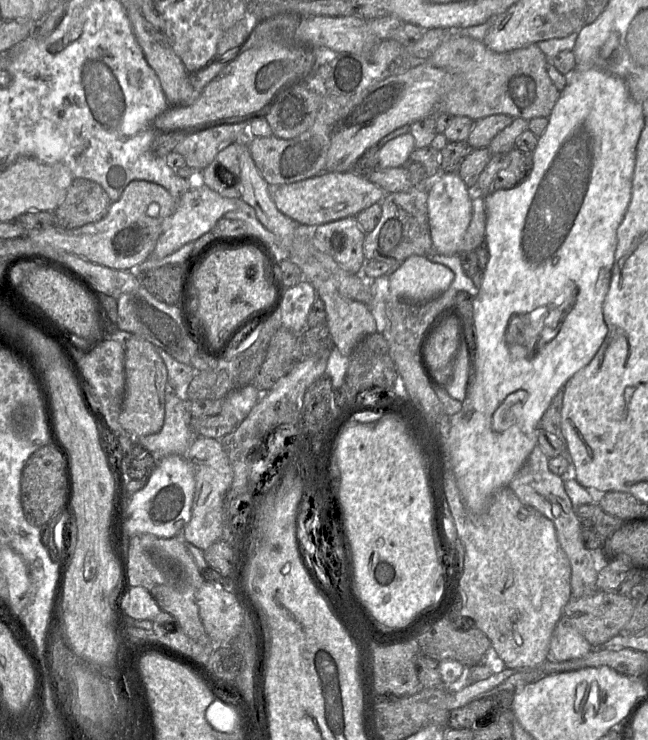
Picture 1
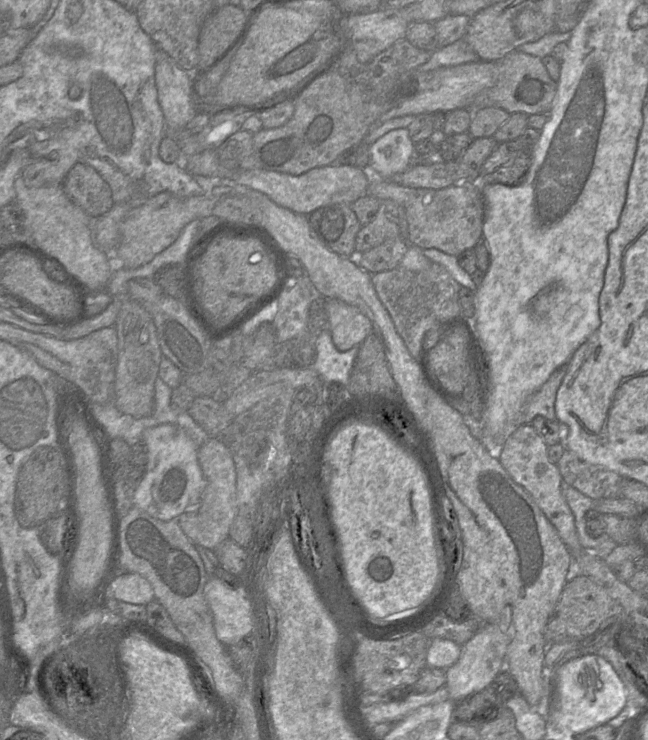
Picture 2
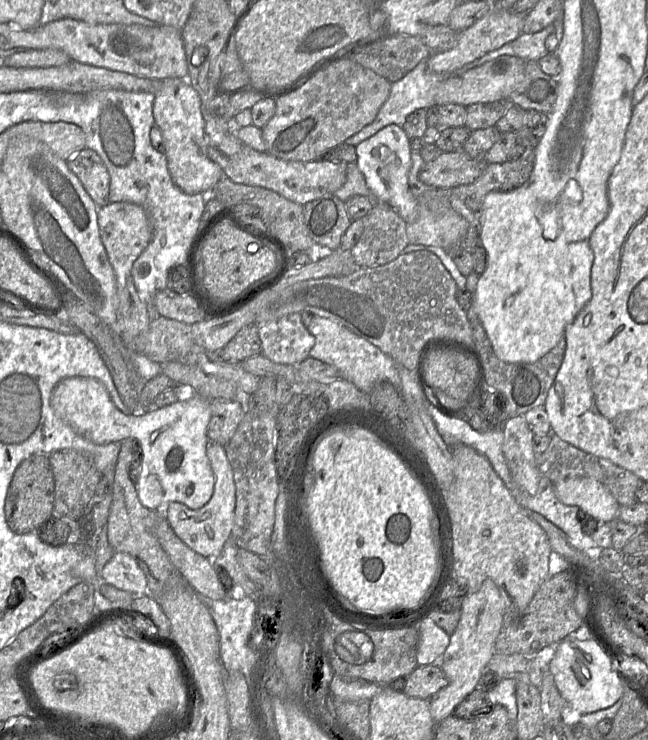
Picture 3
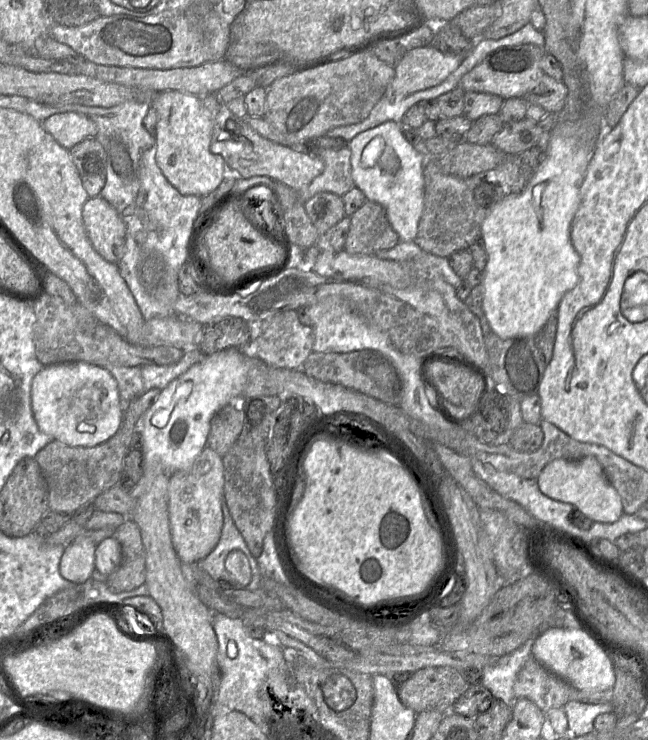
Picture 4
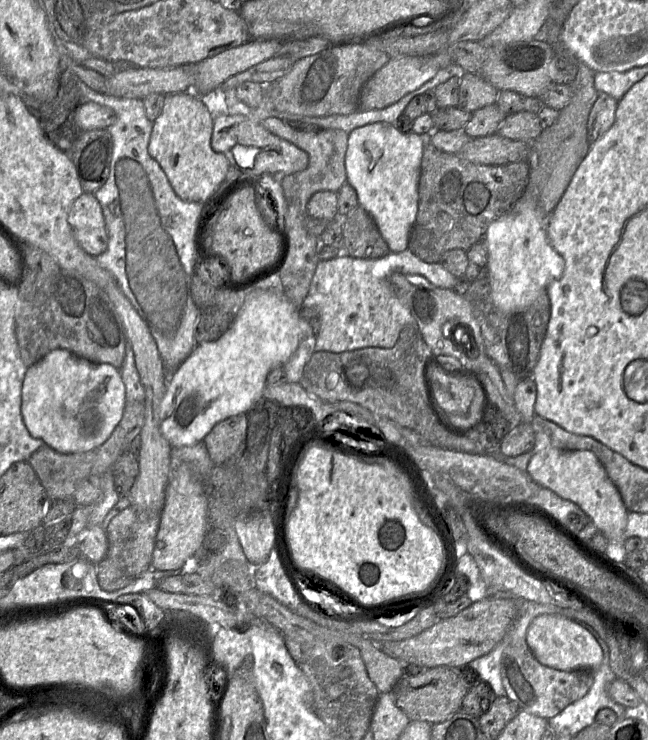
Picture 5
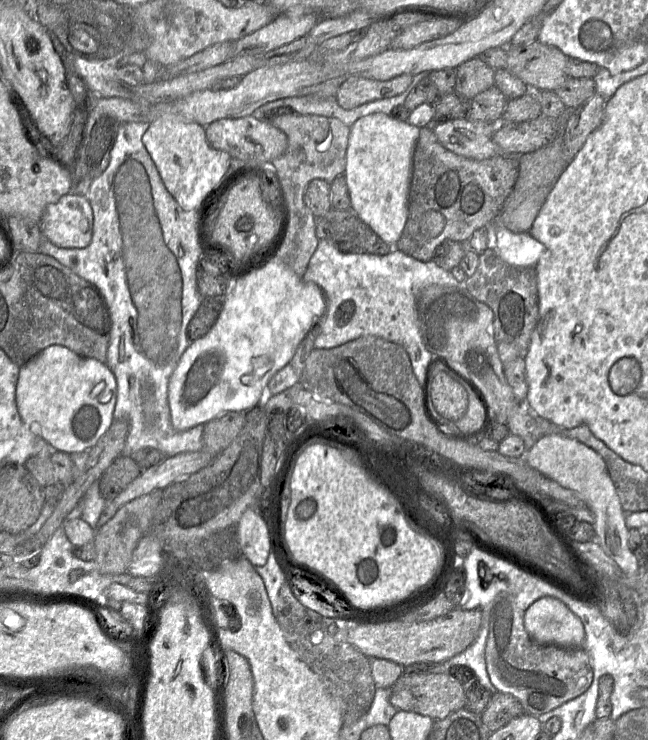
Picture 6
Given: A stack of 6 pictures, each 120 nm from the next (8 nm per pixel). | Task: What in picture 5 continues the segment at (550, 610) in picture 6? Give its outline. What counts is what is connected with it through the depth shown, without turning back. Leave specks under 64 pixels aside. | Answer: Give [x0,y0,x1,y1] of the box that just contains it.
[526,614,603,671]

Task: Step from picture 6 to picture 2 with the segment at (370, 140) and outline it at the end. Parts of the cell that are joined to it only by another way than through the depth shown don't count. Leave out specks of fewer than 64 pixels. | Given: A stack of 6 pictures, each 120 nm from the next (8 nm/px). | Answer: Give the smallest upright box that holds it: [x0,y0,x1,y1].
[369,128,413,180]

